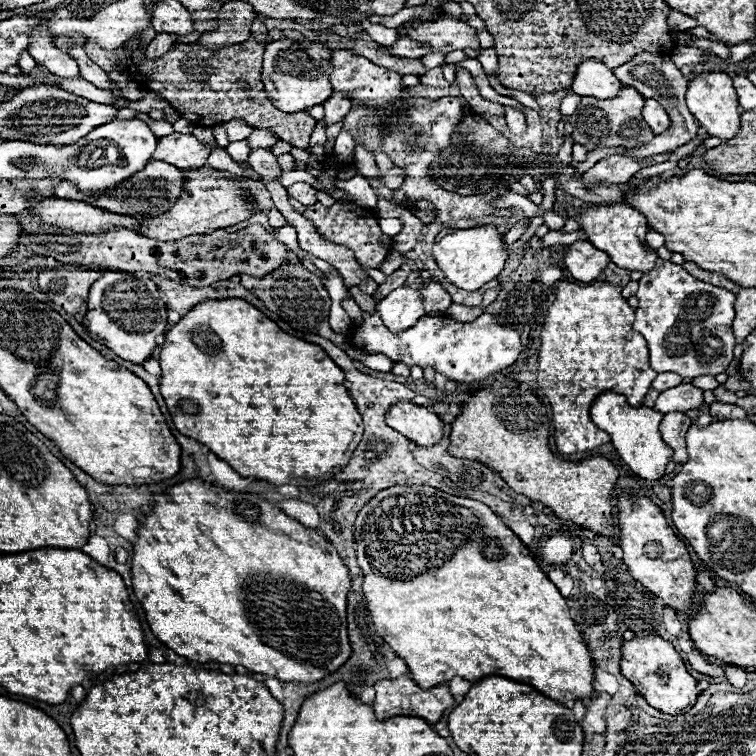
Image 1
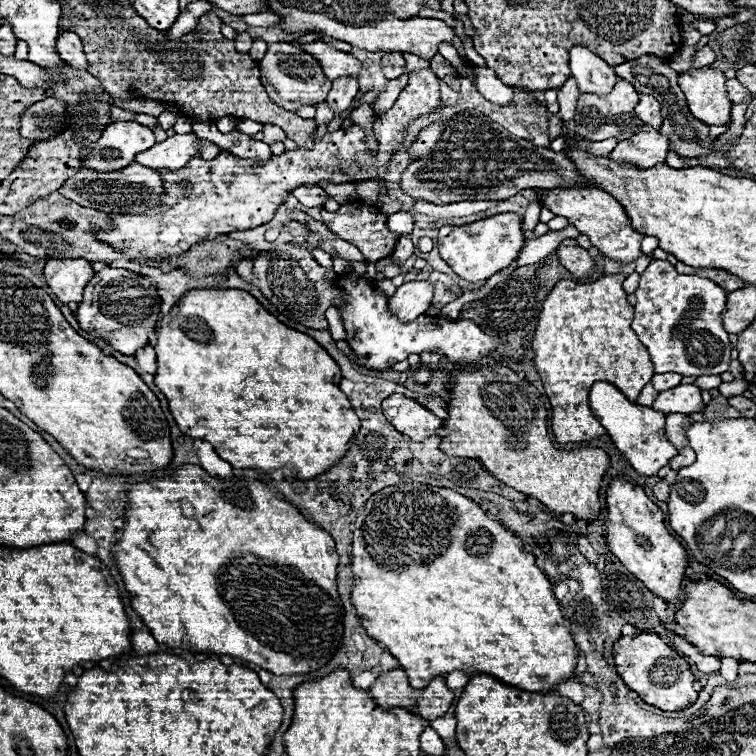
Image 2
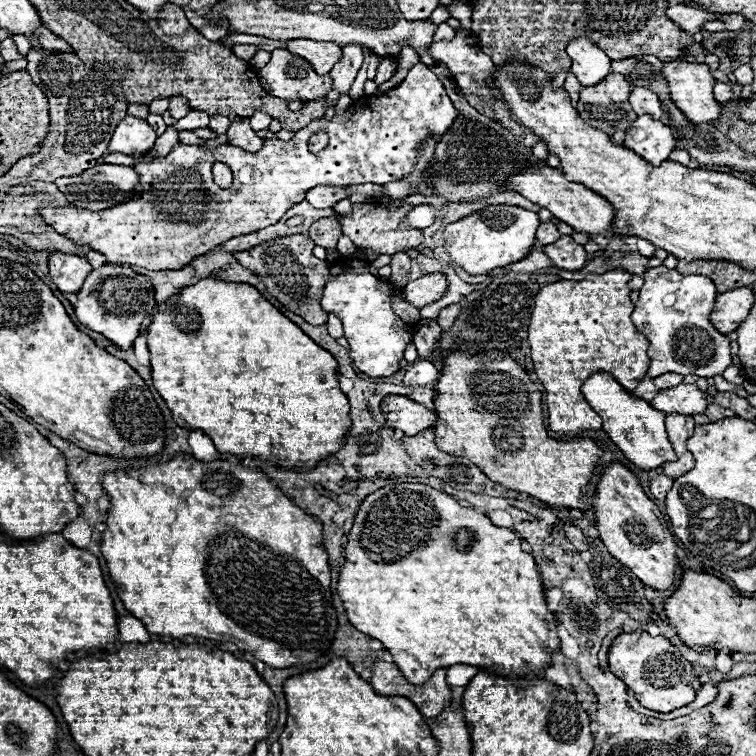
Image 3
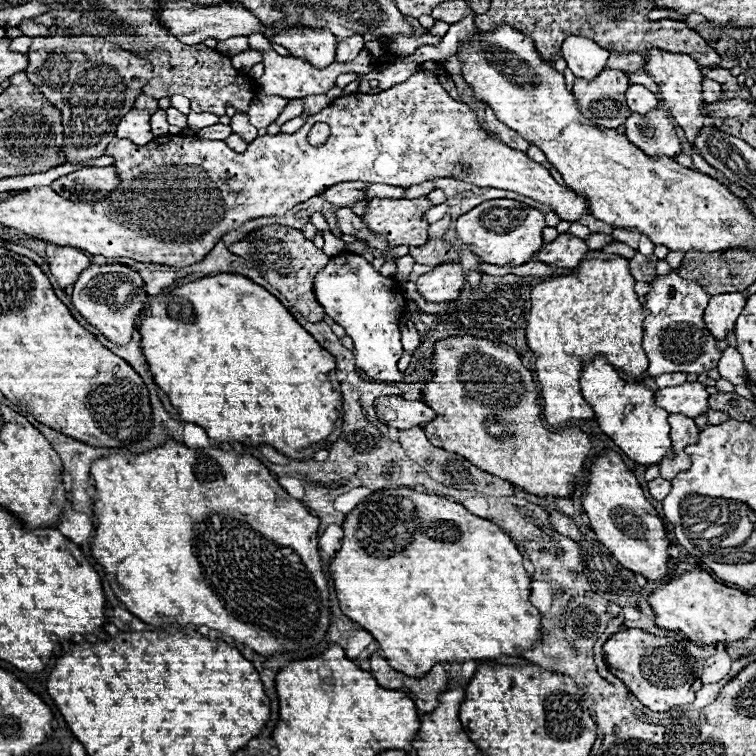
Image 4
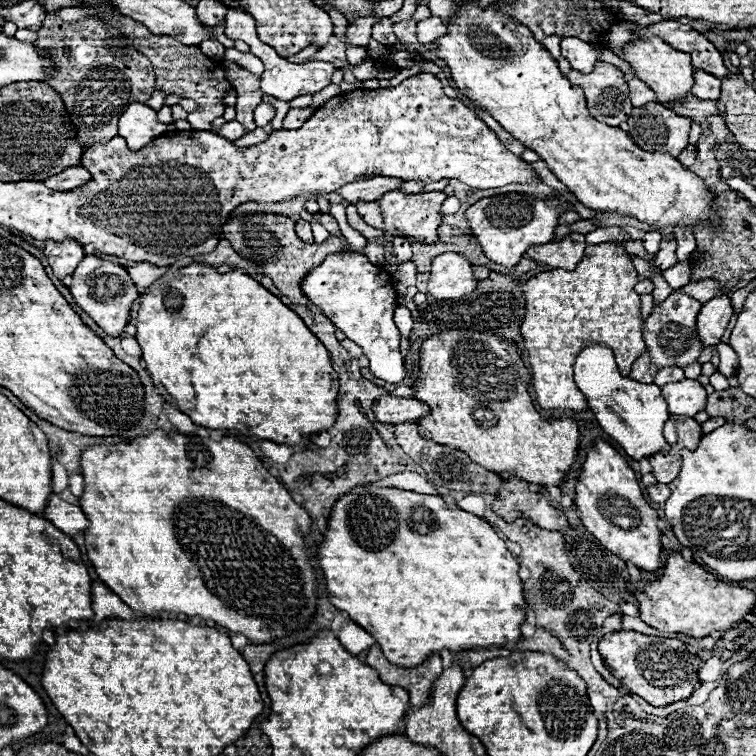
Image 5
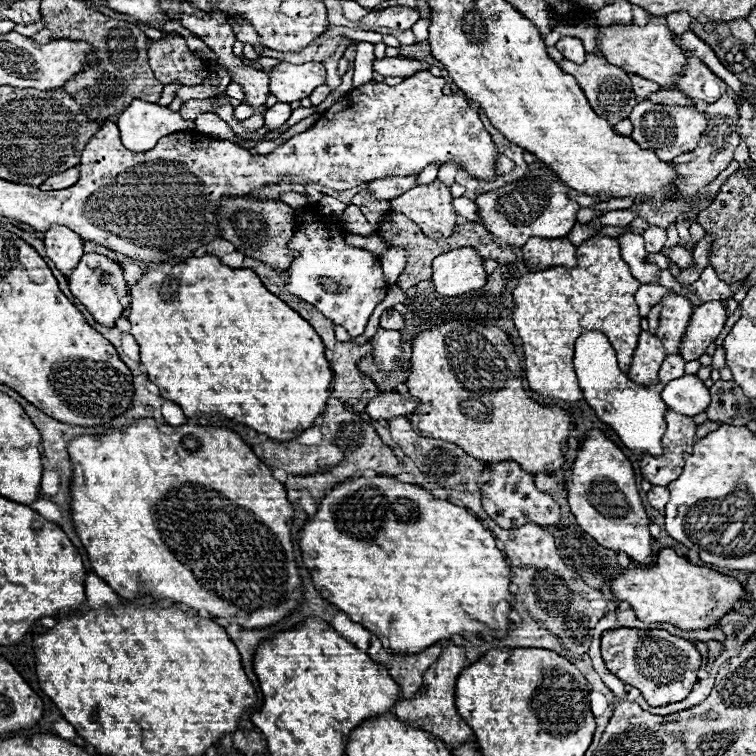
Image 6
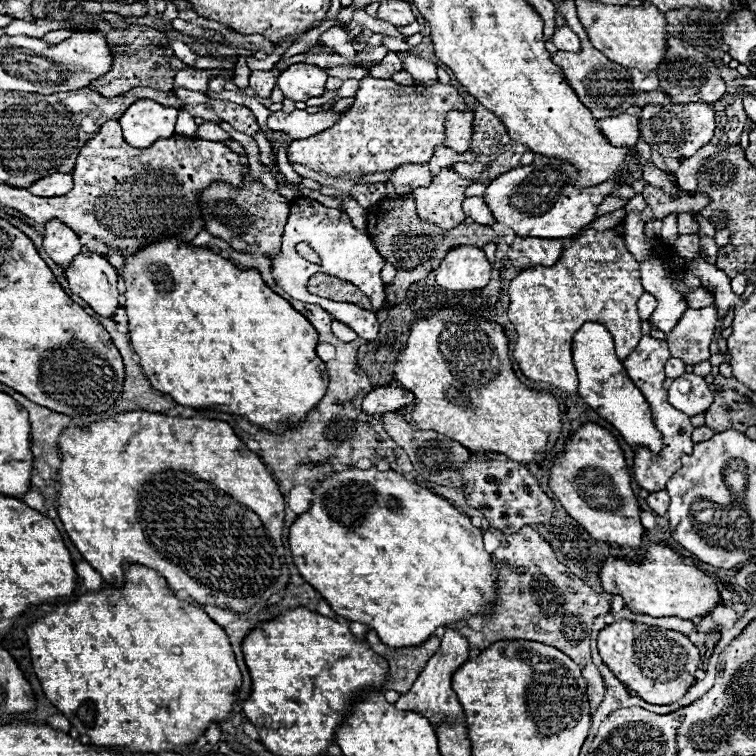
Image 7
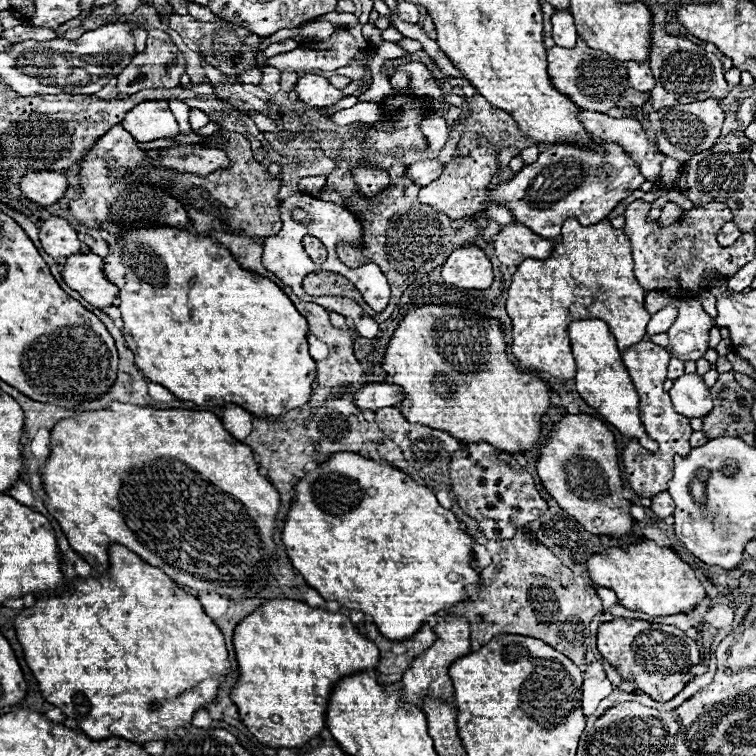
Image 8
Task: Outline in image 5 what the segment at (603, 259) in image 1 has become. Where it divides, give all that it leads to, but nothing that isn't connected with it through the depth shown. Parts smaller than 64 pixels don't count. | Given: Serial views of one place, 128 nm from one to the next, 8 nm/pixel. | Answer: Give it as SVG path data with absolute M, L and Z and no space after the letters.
M576 234L576 242L570 238L564 238L560 242L538 244L538 246L530 246L526 254L536 262L548 264L550 268L574 270L584 258L584 248L586 248L584 236Z

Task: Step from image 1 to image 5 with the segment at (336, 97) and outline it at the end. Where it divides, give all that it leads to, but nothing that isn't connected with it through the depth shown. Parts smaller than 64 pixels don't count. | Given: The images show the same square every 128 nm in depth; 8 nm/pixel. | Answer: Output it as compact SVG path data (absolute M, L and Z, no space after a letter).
M378 16L356 18L356 20L352 22L352 26L348 26L348 34L346 34L348 40L350 40L352 44L358 44L358 46L368 44L368 40L370 40L370 36L372 36L372 26L378 24L378 22L380 22Z

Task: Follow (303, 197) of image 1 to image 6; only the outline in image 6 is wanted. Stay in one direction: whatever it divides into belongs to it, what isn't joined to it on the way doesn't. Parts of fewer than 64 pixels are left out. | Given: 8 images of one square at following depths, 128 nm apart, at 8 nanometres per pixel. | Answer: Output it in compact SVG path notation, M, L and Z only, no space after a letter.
M408 174L408 176L386 176L380 180L372 180L368 184L368 190L380 198L380 200L392 200L412 186L418 186L418 174Z

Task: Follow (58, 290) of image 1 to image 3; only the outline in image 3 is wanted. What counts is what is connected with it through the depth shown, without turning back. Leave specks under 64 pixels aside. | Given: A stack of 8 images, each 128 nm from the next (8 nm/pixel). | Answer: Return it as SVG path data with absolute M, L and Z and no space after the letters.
M60 252L50 254L48 268L50 268L50 278L56 284L56 288L66 294L68 292L76 294L76 290L80 290L84 278L92 270L86 258L76 256L76 254L60 254Z

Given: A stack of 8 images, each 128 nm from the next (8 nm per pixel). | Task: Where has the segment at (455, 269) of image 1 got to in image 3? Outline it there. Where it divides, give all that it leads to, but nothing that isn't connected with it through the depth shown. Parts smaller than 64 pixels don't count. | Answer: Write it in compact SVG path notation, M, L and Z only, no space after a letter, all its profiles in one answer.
M488 206L466 218L460 218L446 226L446 252L470 274L484 274L494 268L504 268L530 254L536 242L536 230L540 226L538 214L518 208L518 206Z

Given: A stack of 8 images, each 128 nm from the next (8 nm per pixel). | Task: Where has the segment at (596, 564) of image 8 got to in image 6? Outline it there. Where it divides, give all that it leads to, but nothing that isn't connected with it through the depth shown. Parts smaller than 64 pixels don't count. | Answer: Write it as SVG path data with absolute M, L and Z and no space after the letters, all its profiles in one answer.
M662 548L656 556L656 564L650 568L624 568L614 580L612 580L612 594L618 600L624 600L632 606L636 612L636 618L642 622L672 622L674 626L682 630L700 630L716 624L726 612L734 608L734 602L742 600L746 596L742 584L730 576L718 574L710 568L694 566L686 558L678 556L670 548Z

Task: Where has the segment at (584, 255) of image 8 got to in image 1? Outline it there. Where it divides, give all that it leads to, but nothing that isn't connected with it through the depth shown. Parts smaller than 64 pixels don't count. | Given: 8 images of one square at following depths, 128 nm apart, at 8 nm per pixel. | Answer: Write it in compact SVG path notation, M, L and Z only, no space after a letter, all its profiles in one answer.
M560 282L556 288L556 300L548 310L544 328L542 328L542 346L538 358L538 384L552 404L552 424L554 424L554 440L560 454L576 454L608 444L608 434L600 432L590 420L590 404L592 400L604 392L612 390L624 394L634 408L642 406L642 400L656 378L656 372L648 362L648 348L644 338L632 330L634 310L628 306L626 298L622 298L622 286L614 286L610 282L594 282L586 286L578 286L572 282Z

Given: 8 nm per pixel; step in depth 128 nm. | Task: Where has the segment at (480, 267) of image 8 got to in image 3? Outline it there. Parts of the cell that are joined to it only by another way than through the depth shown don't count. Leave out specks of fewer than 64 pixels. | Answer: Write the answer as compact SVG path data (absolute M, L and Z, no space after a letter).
M434 272L434 274L424 274L416 280L410 280L404 288L404 296L412 306L422 308L426 304L440 300L446 294L446 290L448 290L446 276L442 272Z

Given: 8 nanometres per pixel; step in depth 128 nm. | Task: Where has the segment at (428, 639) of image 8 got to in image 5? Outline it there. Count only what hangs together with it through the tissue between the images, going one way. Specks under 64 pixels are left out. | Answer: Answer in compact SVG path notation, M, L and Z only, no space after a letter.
M374 644L366 658L368 666L380 672L380 678L390 686L400 686L410 694L412 706L424 706L430 698L432 682L442 674L442 658L440 654L432 654L428 660L414 668L402 668L388 662L378 644Z

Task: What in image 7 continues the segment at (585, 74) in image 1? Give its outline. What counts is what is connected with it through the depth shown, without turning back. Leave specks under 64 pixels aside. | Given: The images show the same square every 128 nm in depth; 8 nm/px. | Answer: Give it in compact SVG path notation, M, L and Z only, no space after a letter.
M568 24L554 28L552 42L558 46L558 50L566 50L566 52L576 52L576 50L580 50L580 40L578 40L578 36L570 30Z

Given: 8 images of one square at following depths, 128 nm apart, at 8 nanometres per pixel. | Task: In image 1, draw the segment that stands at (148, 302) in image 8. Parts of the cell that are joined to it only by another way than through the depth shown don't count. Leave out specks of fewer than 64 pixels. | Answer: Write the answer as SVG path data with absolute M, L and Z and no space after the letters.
M242 298L196 304L180 322L166 330L158 360L162 368L160 392L176 428L184 436L208 446L218 458L230 462L244 478L254 476L276 486L310 486L331 480L348 465L353 451L347 450L352 438L364 432L362 416L342 384L344 372L328 354L316 344L286 334Z

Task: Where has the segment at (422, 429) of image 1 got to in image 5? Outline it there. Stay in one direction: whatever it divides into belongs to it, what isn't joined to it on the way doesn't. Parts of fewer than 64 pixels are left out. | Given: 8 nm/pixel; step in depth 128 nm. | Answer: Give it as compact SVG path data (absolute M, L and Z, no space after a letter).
M380 396L372 404L372 412L378 422L384 424L400 424L414 422L428 414L428 406L416 398L400 398L400 396Z

